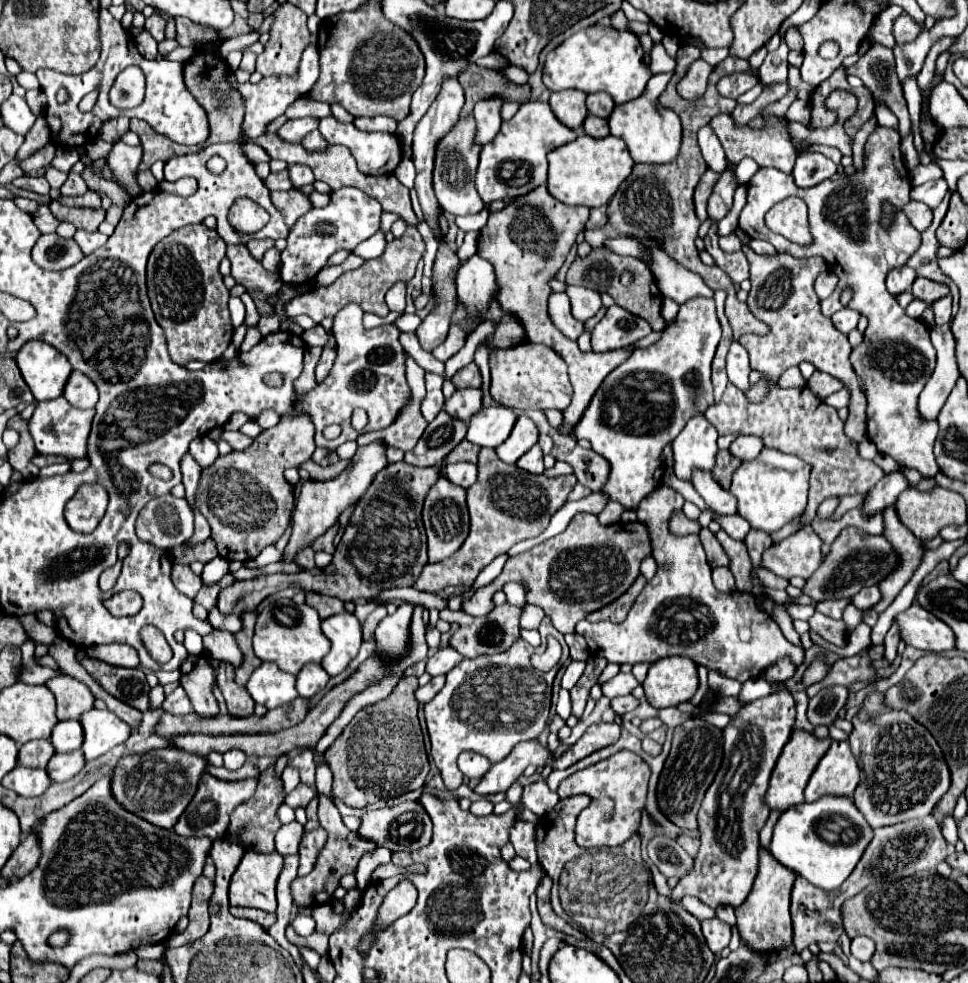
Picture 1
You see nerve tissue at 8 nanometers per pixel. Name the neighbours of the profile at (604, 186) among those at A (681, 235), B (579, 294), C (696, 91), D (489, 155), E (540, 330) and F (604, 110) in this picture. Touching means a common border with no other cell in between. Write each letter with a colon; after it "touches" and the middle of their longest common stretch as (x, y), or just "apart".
A: touches (621, 184)
B: apart
C: apart
D: touches (552, 150)
E: touches (564, 202)
F: apart

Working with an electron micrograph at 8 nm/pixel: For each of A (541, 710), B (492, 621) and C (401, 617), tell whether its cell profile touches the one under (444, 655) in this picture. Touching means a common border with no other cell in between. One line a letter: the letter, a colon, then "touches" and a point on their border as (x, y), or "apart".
A: touches (454, 666)
B: touches (457, 650)
C: apart

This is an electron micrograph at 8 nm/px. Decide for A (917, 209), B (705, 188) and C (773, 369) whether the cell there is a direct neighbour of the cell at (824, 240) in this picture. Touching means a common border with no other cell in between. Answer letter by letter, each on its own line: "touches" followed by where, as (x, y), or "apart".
A: touches (909, 220)
B: apart
C: touches (806, 257)

